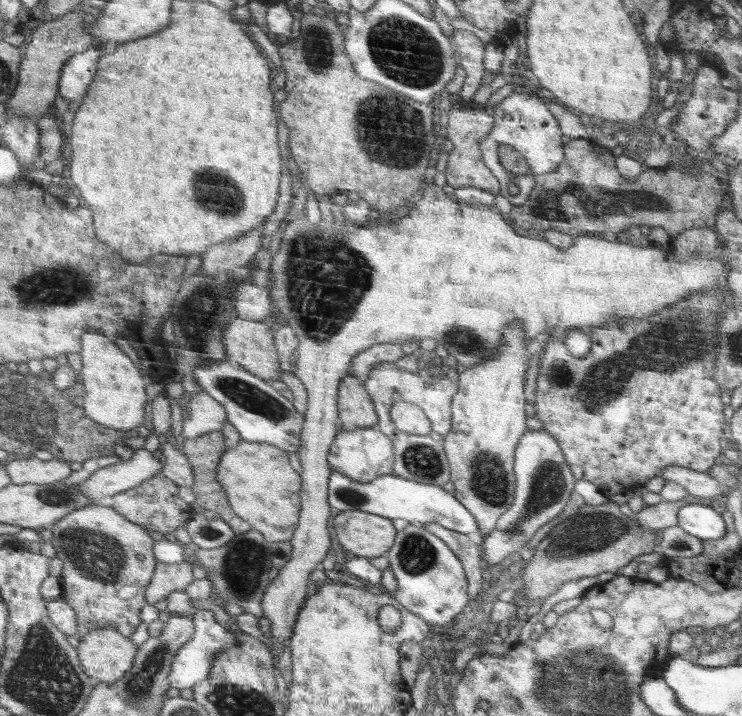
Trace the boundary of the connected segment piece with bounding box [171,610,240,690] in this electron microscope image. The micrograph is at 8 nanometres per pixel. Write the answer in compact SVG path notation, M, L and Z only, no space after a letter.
M202 610L193 615L194 635L186 643L178 654L178 658L173 665L173 674L171 676L172 686L182 690L183 688L192 688L196 683L205 681L211 675L211 666L216 660L216 654L220 651L226 651L234 645L240 644L239 638L233 632L220 626L212 612Z

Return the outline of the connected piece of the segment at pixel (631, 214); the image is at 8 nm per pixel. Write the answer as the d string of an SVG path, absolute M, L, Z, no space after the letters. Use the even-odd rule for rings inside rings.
M589 138L571 139L566 147L564 163L541 177L531 193L530 200L512 206L507 214L518 230L527 233L543 234L545 230L558 230L570 236L580 236L588 232L622 232L630 226L660 226L671 237L691 228L714 227L716 215L722 208L726 194L725 184L706 173L691 173L676 168L648 167L634 181L628 181L617 171L611 150L594 144Z

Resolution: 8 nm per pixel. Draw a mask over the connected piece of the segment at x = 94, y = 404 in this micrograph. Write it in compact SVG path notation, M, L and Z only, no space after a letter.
M93 330L83 336L84 350L81 351L84 370L80 374L86 388L84 396L87 413L96 422L121 431L136 430L146 420L148 400L148 380L138 364L116 346L108 336Z

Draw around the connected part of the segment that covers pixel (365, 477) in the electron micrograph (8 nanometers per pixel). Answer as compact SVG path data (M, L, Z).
M378 426L352 431L339 429L339 434L335 436L331 444L327 461L330 468L349 476L356 482L372 482L379 476L386 476L394 472L394 442Z

